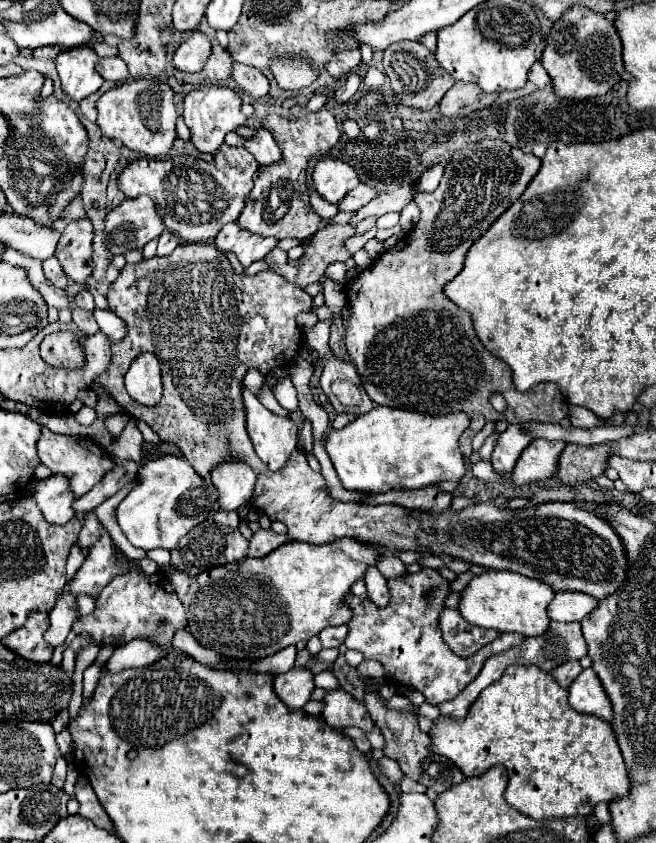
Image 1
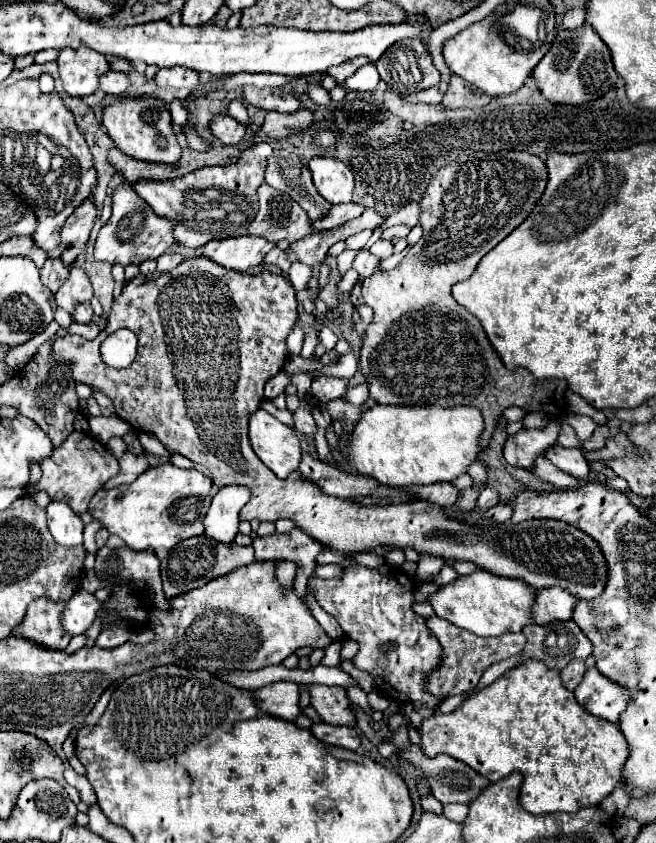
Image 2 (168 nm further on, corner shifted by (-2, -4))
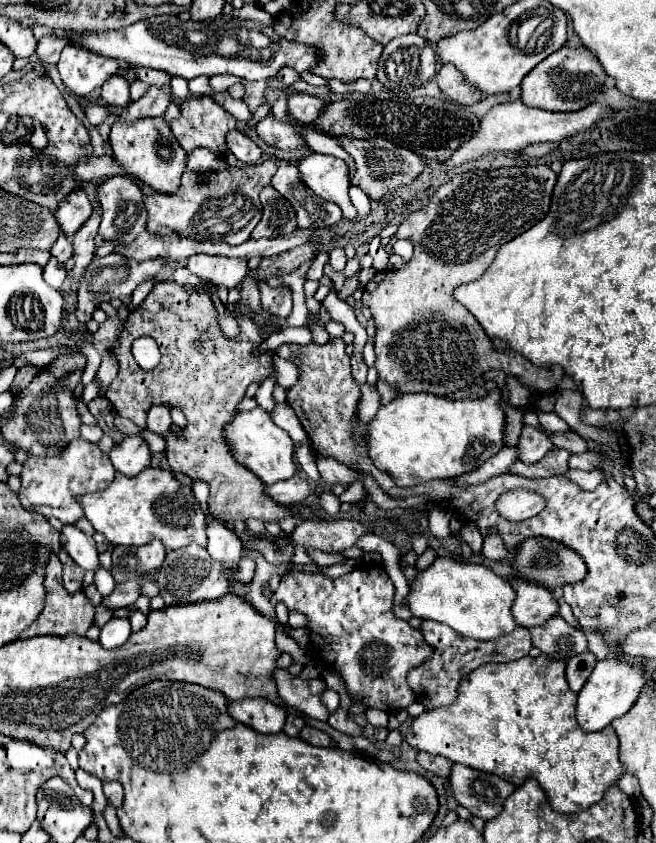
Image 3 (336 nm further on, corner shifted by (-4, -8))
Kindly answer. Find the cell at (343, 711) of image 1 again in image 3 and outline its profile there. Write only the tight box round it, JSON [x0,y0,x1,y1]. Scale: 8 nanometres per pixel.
[276,670,330,720]

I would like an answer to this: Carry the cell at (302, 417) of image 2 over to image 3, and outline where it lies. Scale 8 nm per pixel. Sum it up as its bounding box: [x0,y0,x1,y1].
[316,454,360,484]

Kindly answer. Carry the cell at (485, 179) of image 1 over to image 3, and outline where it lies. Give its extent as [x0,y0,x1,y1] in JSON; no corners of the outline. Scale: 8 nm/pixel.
[362,166,564,398]

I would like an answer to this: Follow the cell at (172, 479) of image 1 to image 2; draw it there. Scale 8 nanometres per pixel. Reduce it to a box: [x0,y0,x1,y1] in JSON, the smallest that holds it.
[88,462,212,552]

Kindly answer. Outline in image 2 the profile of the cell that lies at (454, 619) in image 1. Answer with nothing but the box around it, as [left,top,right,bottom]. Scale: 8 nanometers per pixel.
[424,616,526,700]

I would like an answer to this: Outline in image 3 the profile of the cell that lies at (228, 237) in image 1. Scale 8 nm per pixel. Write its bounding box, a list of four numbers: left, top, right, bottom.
[188,254,248,290]

